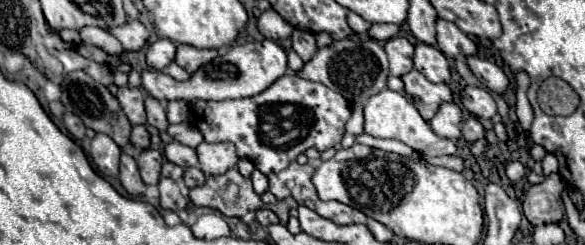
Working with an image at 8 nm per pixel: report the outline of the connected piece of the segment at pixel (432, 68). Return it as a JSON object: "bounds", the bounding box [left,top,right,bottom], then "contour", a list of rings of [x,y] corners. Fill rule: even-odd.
{"bounds":[413,43,451,83],"contour":[[[419,43],[415,47],[413,63],[415,63],[415,69],[419,73],[423,73],[431,83],[449,83],[451,81],[449,61],[437,47]]]}

